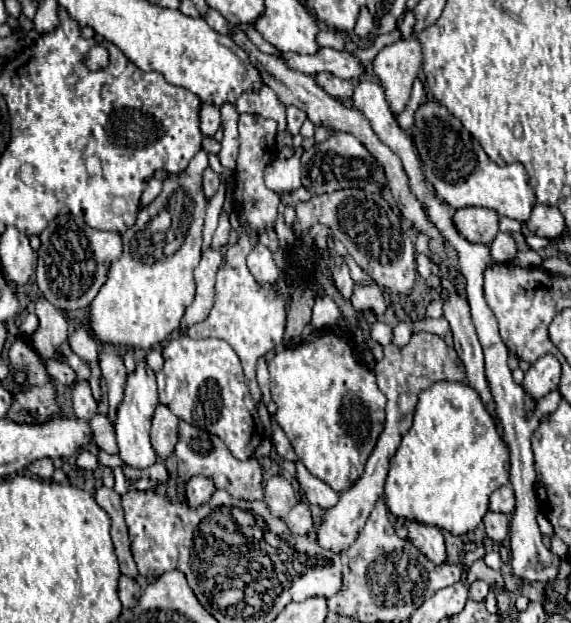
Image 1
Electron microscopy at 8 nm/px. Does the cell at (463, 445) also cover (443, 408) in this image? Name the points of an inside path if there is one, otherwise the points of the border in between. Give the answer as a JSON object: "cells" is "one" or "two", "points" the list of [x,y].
{"cells":"one","points":[[465,425]]}

